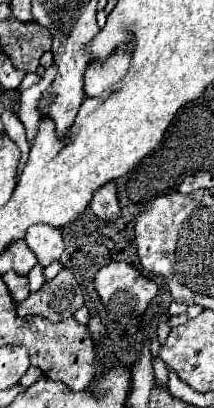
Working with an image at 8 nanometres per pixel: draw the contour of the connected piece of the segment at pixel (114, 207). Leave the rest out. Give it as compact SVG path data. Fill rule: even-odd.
M109 182L105 184L103 188L99 188L93 196L93 202L89 206L93 210L93 214L105 222L105 224L113 224L119 216L121 216L121 210L119 210L119 204L117 204L117 196L115 196L115 182Z

